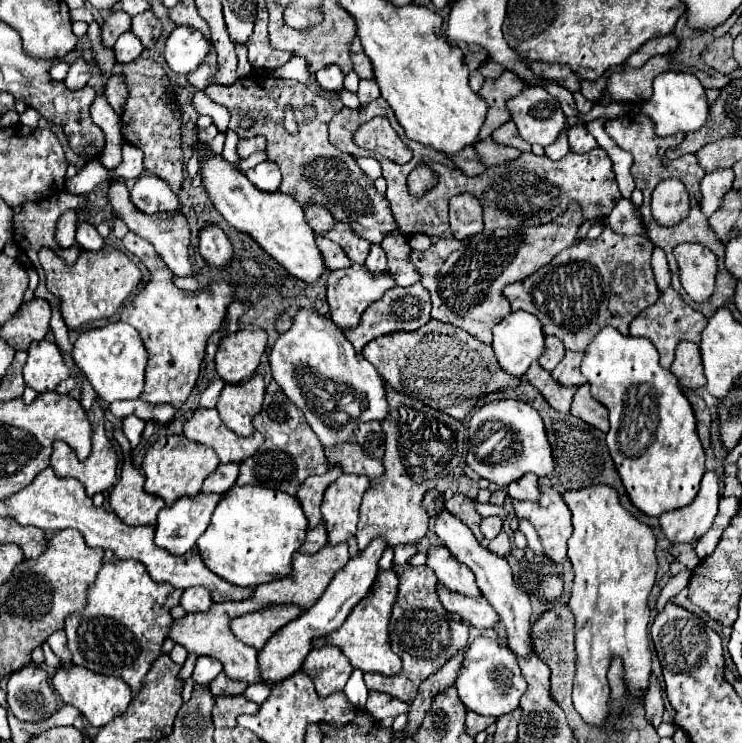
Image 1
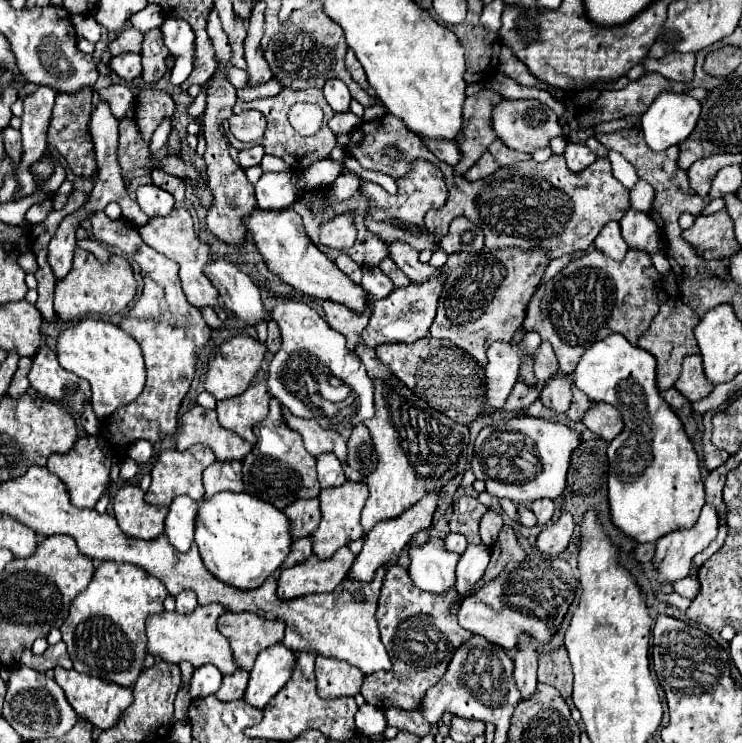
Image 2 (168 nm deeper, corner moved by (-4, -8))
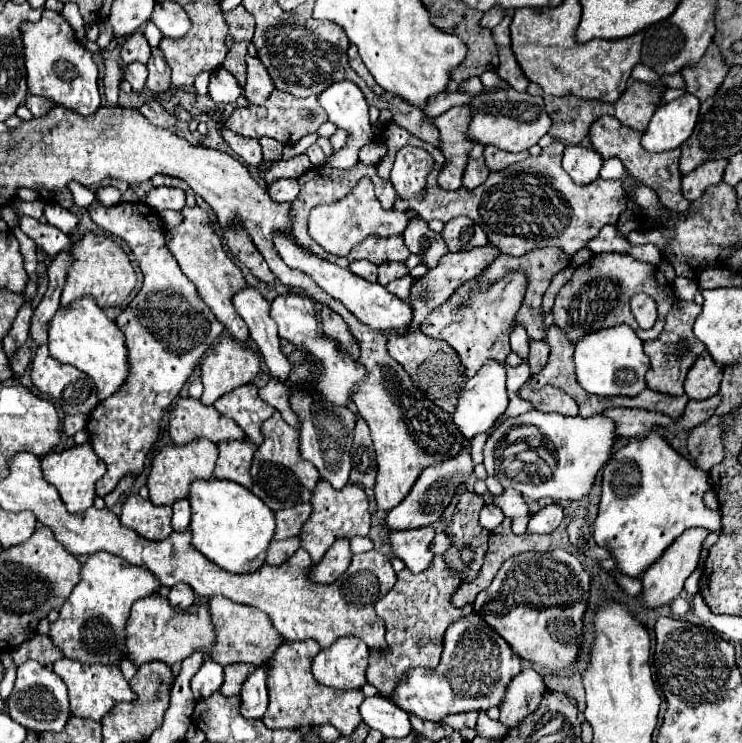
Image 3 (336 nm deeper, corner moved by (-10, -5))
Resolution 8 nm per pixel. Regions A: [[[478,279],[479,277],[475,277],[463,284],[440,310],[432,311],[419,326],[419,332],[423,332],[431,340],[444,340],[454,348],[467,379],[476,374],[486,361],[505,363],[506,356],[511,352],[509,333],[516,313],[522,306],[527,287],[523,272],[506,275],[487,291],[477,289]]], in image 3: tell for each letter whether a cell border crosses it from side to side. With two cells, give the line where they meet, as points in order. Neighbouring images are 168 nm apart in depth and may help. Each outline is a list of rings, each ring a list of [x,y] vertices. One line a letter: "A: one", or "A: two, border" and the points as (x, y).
A: one

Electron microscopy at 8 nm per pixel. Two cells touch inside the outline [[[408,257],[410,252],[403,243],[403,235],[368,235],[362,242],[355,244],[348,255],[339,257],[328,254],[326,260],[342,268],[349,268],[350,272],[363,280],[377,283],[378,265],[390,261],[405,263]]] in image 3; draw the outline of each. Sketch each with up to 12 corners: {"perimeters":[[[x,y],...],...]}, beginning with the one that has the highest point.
{"perimeters":[[[368,235],[348,255],[328,254],[342,268],[356,260],[380,265],[405,263],[410,252],[403,235]],[[356,260],[348,265],[355,276],[377,283],[378,265]]]}

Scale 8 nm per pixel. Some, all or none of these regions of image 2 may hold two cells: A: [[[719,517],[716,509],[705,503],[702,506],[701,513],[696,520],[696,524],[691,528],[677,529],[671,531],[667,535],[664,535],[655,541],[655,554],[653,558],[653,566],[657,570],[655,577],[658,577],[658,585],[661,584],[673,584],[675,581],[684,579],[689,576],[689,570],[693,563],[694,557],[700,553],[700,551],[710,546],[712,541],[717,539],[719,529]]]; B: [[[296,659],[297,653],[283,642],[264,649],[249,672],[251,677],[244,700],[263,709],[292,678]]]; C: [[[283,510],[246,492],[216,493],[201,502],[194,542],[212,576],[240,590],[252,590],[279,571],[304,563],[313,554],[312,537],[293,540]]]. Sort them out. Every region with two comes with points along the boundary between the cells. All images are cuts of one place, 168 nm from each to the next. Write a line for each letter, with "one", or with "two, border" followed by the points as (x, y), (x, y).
A: one
B: one
C: two, border (293, 540), (291, 549), (280, 567), (281, 569)

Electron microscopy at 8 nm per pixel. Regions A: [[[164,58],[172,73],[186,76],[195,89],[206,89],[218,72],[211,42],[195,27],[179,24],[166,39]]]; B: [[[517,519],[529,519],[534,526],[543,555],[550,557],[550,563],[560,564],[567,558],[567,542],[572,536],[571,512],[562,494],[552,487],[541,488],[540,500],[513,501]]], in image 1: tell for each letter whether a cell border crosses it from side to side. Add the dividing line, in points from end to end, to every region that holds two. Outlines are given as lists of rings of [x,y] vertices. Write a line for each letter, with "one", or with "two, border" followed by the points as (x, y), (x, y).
A: two, border (211, 49), (205, 54), (202, 62), (186, 76)
B: one

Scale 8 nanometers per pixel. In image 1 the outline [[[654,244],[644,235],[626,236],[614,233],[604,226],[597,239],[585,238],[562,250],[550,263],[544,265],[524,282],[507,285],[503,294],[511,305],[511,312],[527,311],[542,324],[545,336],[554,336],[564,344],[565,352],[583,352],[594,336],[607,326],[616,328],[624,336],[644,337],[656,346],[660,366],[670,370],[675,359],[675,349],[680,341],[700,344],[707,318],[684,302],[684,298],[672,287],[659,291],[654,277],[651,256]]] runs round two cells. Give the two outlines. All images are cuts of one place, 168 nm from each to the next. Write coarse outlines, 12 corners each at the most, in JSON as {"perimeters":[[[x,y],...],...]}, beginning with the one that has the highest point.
{"perimeters":[[[604,226],[507,285],[565,352],[661,291],[647,236]],[[672,287],[630,322],[670,370],[680,341],[700,344],[707,318]]]}

